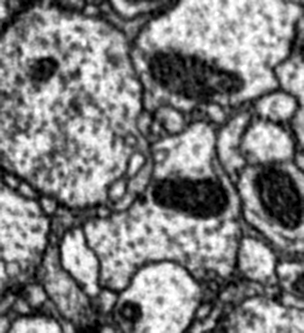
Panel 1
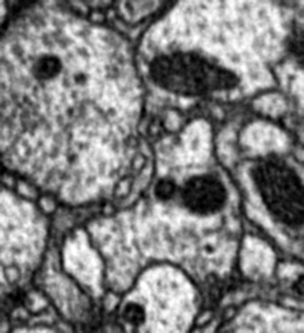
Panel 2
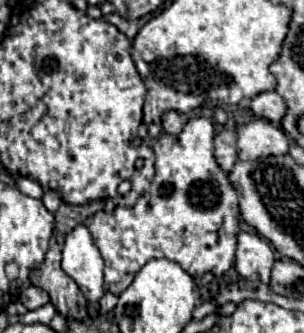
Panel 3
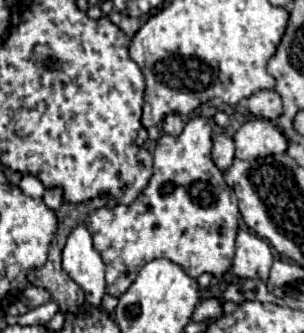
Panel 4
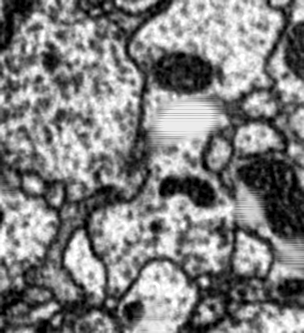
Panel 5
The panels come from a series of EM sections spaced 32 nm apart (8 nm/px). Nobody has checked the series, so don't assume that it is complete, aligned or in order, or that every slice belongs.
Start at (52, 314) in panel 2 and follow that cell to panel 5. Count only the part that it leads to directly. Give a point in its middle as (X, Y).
(39, 317)

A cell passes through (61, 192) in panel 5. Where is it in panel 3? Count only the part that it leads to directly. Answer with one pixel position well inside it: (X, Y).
(53, 199)

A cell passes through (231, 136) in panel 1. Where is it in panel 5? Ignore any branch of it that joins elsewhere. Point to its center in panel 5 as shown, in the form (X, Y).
(215, 159)

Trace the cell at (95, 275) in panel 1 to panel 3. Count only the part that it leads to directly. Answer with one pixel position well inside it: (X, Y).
(81, 261)

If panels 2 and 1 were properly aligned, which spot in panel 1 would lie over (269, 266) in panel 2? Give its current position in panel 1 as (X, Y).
(267, 266)

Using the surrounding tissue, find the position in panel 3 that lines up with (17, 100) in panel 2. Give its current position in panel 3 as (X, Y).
(16, 100)

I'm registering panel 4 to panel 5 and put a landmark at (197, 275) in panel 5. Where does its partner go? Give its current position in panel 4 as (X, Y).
(197, 275)

